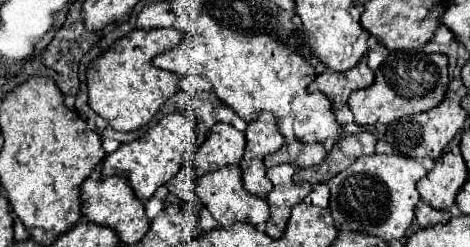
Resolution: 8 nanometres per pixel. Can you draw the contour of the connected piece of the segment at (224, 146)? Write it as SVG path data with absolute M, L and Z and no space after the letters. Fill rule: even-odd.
M215 123L205 143L195 155L195 165L203 171L217 171L225 165L241 161L245 149L245 137L229 123Z

